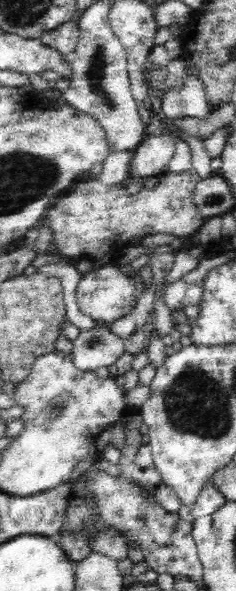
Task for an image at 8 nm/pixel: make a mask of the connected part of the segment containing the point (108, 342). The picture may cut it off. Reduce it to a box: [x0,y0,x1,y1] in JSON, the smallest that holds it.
[72,325,125,371]

